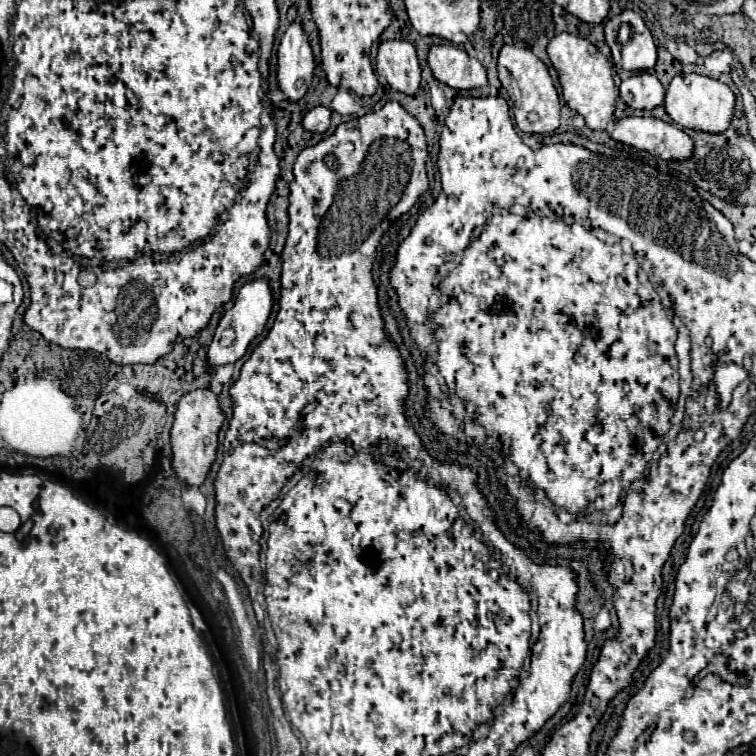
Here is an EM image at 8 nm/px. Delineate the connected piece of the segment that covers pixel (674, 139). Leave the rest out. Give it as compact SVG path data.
M656 117L620 119L612 131L612 139L658 155L664 161L684 161L694 151L694 141L680 127Z

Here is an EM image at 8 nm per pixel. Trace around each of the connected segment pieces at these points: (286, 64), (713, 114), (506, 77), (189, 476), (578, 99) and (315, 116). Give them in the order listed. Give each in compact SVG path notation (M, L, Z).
M292 23L278 47L278 89L286 95L288 103L298 103L310 83L314 73L314 55L302 25Z
M698 73L678 75L668 85L664 107L666 113L672 117L672 121L678 123L680 127L706 133L724 133L734 115L734 93L728 85Z
M504 45L498 55L498 79L514 103L514 119L524 133L552 133L560 125L560 99L548 67L528 49Z
M196 389L180 399L170 431L170 445L172 445L172 467L176 471L176 477L186 485L198 487L204 483L204 477L212 461L216 459L218 431L222 423L224 415L218 407L218 395L214 395L210 389Z
M572 33L556 35L548 45L548 55L554 69L558 71L562 95L568 107L580 113L590 129L594 131L608 129L614 123L614 109L618 97L618 89L612 79L612 63L590 41Z
M328 107L310 109L302 119L302 127L310 133L324 133L330 127L330 109Z

